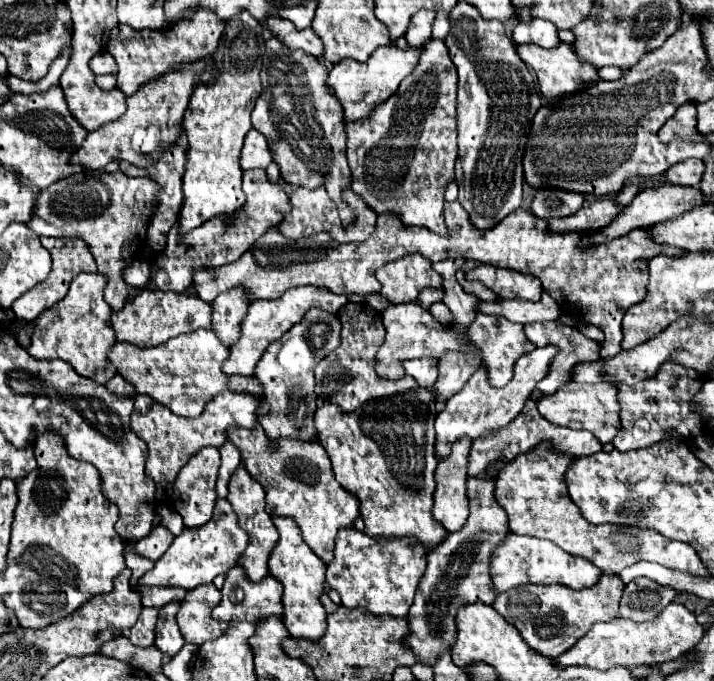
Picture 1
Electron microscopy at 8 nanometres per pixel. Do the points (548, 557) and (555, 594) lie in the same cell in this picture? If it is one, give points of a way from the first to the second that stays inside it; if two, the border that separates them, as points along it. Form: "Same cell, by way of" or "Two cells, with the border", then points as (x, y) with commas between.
Two cells, with the border (514, 588), (529, 584), (547, 586), (553, 584), (560, 584), (563, 586), (573, 587), (575, 590), (582, 590), (586, 587), (591, 587), (594, 585)

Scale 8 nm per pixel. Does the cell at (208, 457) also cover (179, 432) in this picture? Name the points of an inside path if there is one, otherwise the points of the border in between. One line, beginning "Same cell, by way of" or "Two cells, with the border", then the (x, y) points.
Two cells, with the border (171, 503), (174, 481), (182, 467), (192, 458), (192, 455), (207, 446), (219, 448)

